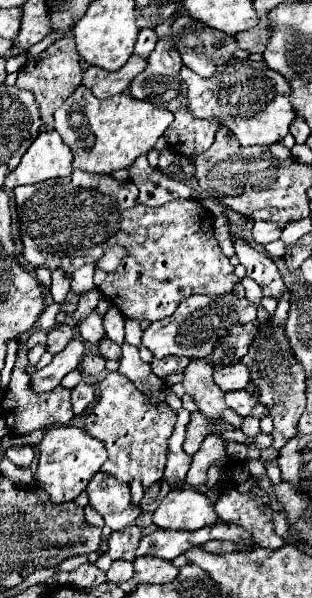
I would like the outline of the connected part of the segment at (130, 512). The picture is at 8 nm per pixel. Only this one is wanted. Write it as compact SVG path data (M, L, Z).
M97 472L85 492L89 494L89 506L103 516L111 530L123 530L123 526L135 524L141 512L137 506L131 506L129 486L115 482L109 474Z

